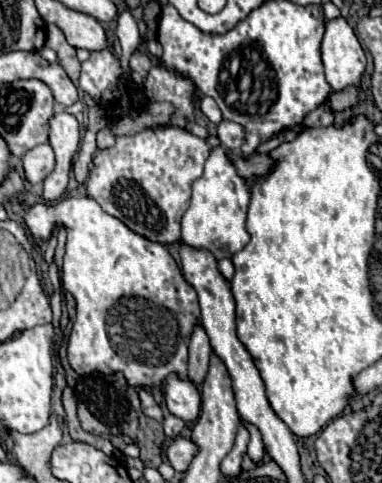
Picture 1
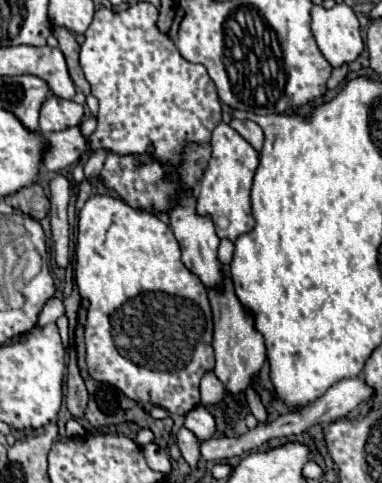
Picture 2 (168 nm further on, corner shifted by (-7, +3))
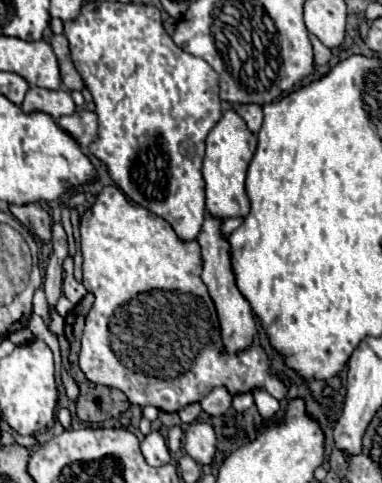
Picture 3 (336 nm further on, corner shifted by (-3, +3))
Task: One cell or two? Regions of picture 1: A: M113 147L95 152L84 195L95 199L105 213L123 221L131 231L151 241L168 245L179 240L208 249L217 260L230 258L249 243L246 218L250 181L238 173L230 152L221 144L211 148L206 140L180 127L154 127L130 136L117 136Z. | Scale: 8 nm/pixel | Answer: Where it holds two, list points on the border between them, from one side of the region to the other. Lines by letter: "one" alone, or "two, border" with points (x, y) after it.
A: two, border (211, 148), (204, 162), (202, 173), (191, 185), (189, 203), (180, 221), (180, 239)

